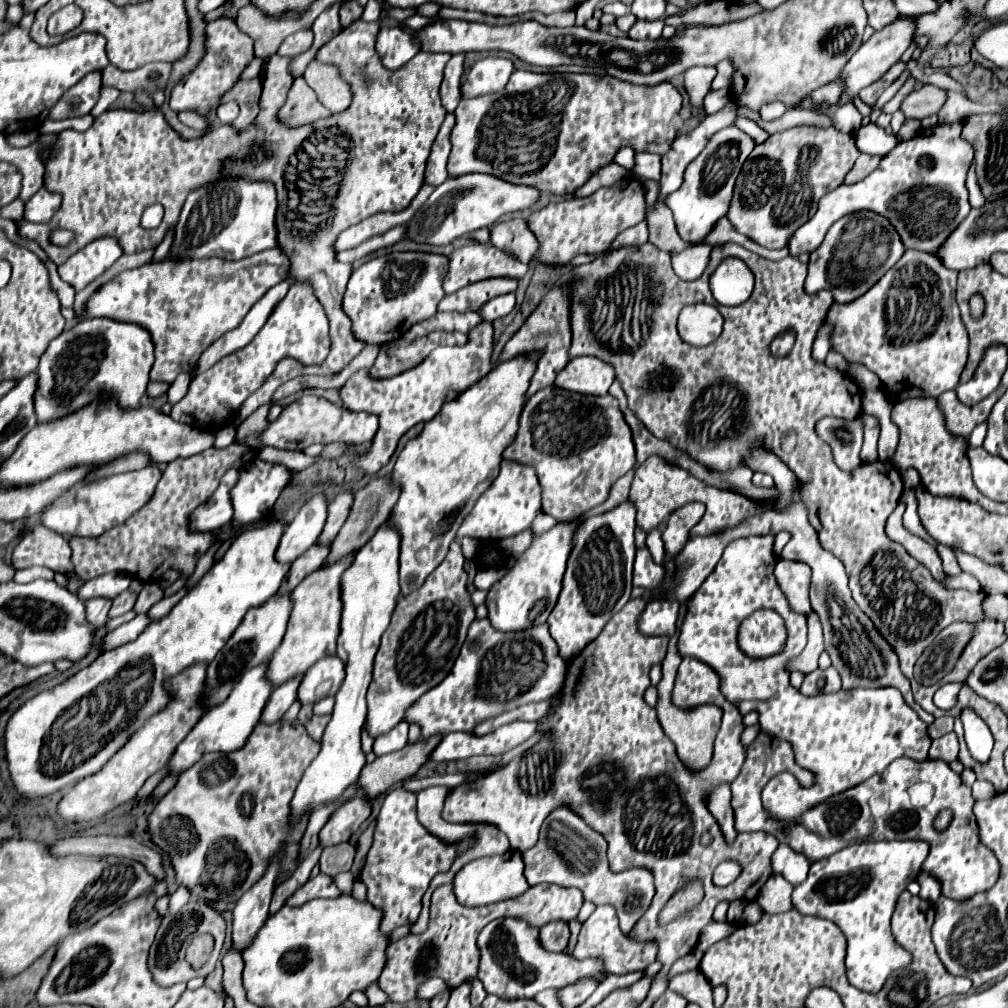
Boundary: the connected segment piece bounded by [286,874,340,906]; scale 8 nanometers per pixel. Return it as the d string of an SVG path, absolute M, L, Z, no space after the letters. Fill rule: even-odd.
M318 874L316 878L308 880L302 888L298 888L290 898L288 898L288 906L302 906L308 900L314 898L338 898L340 890L336 888L336 884L332 882L332 878L328 878L326 874Z

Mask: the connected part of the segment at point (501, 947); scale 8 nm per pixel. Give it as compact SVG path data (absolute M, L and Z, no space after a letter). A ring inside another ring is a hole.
M520 918L492 920L478 936L478 950L480 968L476 978L484 984L484 990L488 994L496 994L498 998L506 1000L534 998L542 990L564 988L568 984L576 984L580 978L592 978L596 982L602 982L606 978L602 960L576 960L566 952L552 954L544 950L538 940L538 928L532 928L526 920Z

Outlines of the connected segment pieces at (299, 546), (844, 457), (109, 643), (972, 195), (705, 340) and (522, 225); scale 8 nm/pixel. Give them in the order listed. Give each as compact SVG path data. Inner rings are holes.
M324 494L312 496L296 514L296 518L288 524L278 552L278 562L294 562L296 556L306 552L320 536L324 522L328 518L328 500Z
M863 414L854 420L836 420L836 418L824 418L820 420L816 432L818 434L830 434L830 441L825 441L834 452L834 460L840 468L846 472L858 468L862 464L860 460L860 448L863 444Z
M138 614L134 620L130 620L130 622L122 624L120 628L112 630L112 632L104 638L102 650L110 650L110 648L116 648L116 646L126 644L126 642L130 642L130 640L136 640L136 638L140 636L140 632L146 630L148 622L152 622L152 620L148 620L146 614Z
M974 164L970 165L966 177L966 187L969 193L969 201L972 208L981 208L986 203L986 198L983 196L981 189L977 183Z
M690 304L680 312L680 338L692 346L712 344L723 329L723 317L718 309L708 304Z
M510 218L510 220L502 220L498 222L492 230L490 230L490 242L492 246L500 248L500 250L508 250L512 252L518 260L522 262L530 262L530 258L536 252L536 236L530 234L528 224L522 218Z

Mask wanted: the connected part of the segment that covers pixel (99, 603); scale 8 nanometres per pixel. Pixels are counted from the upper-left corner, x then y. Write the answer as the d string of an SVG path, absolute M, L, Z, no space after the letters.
M92 598L86 602L86 616L88 616L88 622L94 626L94 628L100 628L108 622L108 610L112 606L112 600L108 598Z

